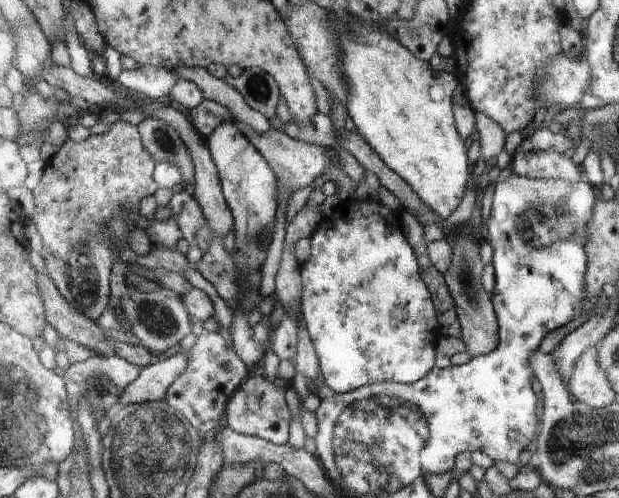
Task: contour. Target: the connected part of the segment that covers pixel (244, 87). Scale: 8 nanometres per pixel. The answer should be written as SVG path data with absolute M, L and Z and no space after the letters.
M251 67L243 69L239 78L230 75L225 76L223 80L237 90L243 100L268 121L278 116L277 102L279 102L280 90L277 82L268 72Z

